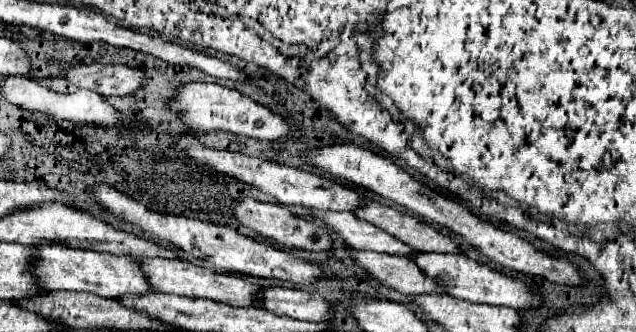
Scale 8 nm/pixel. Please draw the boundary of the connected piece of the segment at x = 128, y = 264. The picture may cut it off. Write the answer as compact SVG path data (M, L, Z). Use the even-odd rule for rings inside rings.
M39 245L39 259L35 259L35 279L39 279L39 287L47 287L49 291L65 289L65 291L87 291L99 297L121 297L125 293L145 295L151 293L151 287L141 271L141 267L131 257L97 253L97 251L75 251L63 245Z

